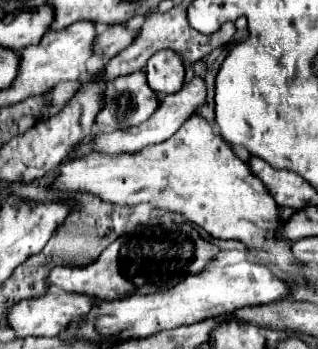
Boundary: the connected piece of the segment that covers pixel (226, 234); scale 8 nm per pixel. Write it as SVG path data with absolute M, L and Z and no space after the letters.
M200 115L184 121L170 139L138 151L138 155L90 155L90 159L70 159L60 165L60 173L48 185L52 191L82 191L102 201L132 207L150 203L158 209L174 211L202 227L214 239L242 241L246 249L268 253L274 263L296 279L292 243L280 237L282 219L272 193L250 171L218 131Z

